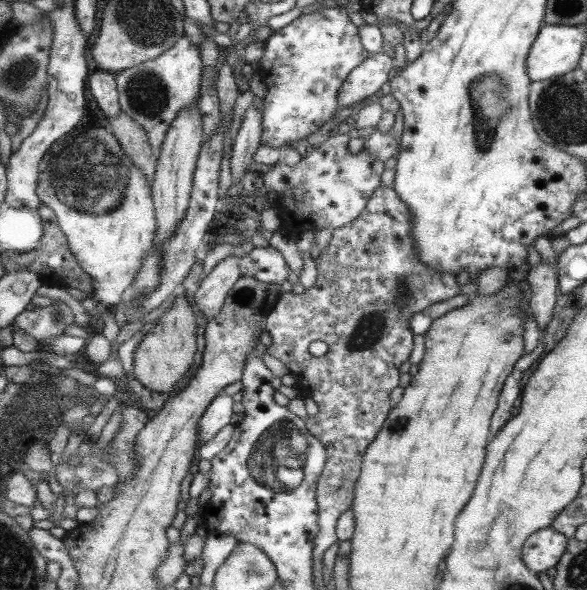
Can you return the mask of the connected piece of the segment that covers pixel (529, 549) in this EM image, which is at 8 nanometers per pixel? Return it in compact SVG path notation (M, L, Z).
M551 526L534 532L522 547L522 560L534 572L545 574L548 568L557 566L569 548L569 539Z

